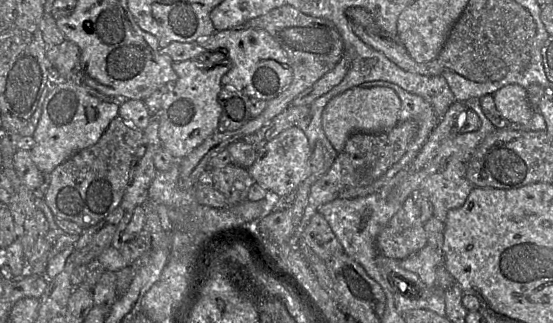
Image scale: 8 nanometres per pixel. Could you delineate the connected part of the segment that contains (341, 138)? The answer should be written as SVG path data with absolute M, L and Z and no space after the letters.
M354 87L333 97L327 103L322 112L322 128L332 147L339 153L353 133L382 133L395 127L399 123L400 107L398 95L390 88Z

